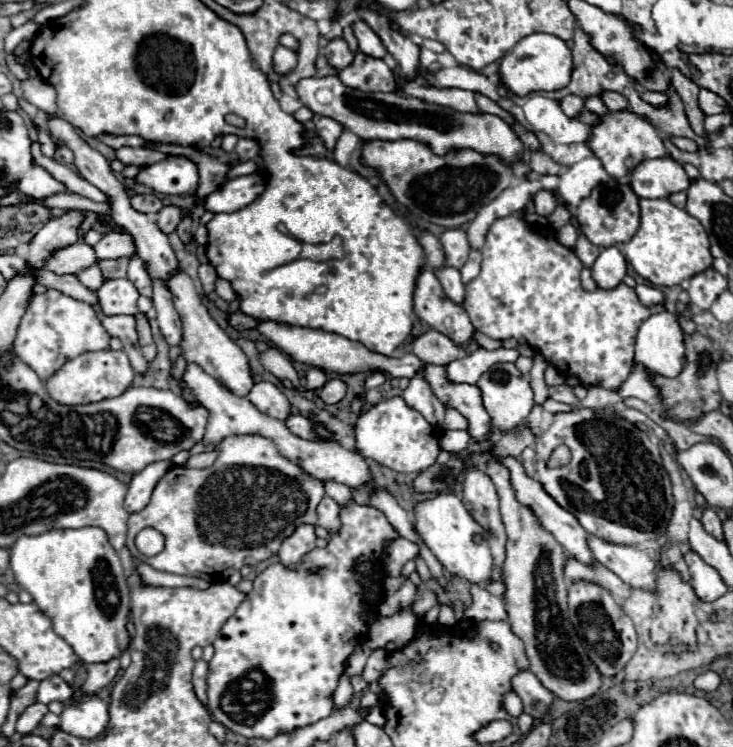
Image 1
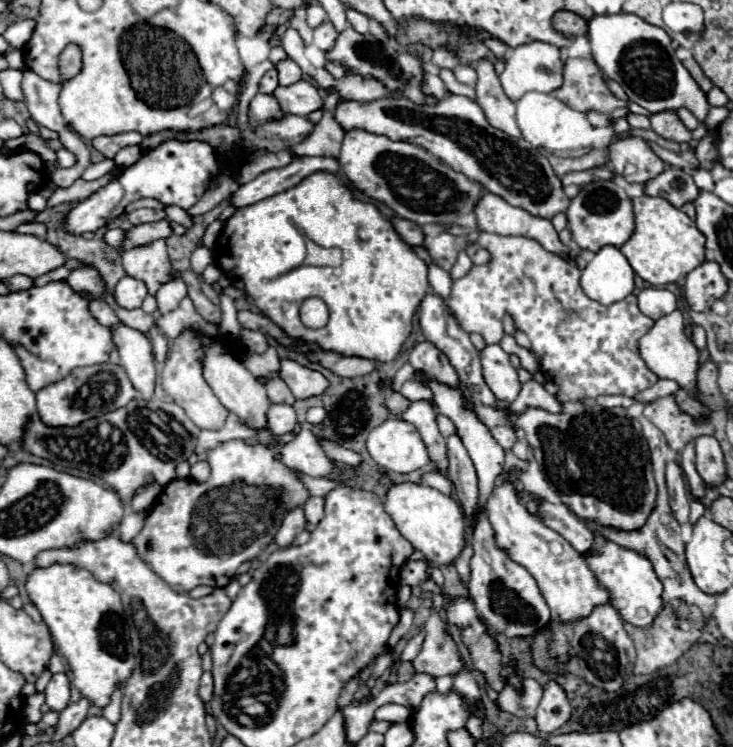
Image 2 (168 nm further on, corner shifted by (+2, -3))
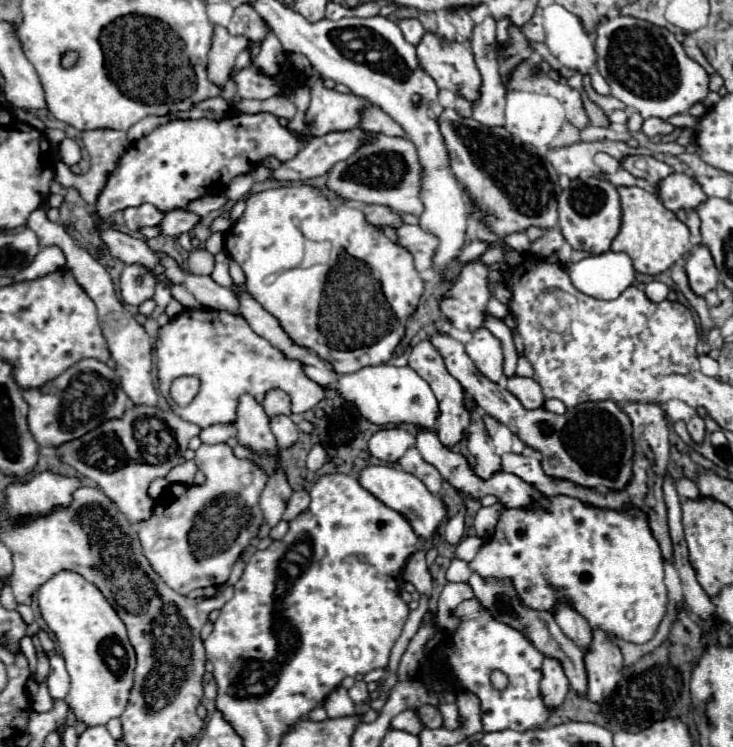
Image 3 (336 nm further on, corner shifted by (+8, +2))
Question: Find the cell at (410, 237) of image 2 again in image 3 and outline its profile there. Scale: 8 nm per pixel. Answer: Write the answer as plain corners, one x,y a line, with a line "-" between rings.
364,205
362,213
364,213
366,221
376,225
376,227
390,225
390,227
396,229
396,227
402,225
402,219
394,211
390,211
388,207
384,207
384,205

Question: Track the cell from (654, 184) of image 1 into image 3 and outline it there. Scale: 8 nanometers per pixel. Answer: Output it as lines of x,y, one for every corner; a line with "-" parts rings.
672,173
658,185
658,189
662,203
674,213
680,209
698,209
698,205
706,201
706,195
702,193
702,187
696,183
696,179
684,173

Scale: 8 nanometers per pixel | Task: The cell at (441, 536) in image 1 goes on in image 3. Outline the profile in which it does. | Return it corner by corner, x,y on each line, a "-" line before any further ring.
368,465
368,467
364,467
360,471
358,483
364,489
368,489
374,497
378,497
384,505
388,505
390,509
402,513
410,521
412,529
416,529
416,533
422,539
430,539
436,533
440,521
446,517
446,507
444,507
442,499
438,495
432,495
418,477
414,477
412,473
406,473
406,471
398,469
398,467

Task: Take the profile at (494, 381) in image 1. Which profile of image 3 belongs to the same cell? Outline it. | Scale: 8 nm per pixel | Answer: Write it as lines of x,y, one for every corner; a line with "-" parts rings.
480,327
472,331
472,339
466,343
466,353
490,381
498,383
502,379
502,345
488,329

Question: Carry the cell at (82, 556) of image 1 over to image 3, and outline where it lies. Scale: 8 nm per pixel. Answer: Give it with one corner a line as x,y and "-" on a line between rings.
60,571
44,583
38,589
38,605
46,625
56,633
58,647
66,661
66,669
72,679
66,701
76,719
86,727
94,727
120,717
128,705
130,689
134,685
136,653
116,611
96,585
72,571

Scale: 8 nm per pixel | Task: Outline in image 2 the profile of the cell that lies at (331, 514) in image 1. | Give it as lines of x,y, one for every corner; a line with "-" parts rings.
312,496
312,498
304,504
304,514
306,514
306,520
308,520
310,524
318,524
320,518
324,518
324,498

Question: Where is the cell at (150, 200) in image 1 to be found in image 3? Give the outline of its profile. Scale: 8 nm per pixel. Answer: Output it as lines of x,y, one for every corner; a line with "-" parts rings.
140,205
140,207
128,207
124,211
124,221
130,231
138,231
148,225
160,225
164,213
158,211
154,205

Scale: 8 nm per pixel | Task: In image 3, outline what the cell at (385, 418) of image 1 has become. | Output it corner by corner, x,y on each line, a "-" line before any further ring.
388,427
372,435
370,453
380,461
396,463
410,447
414,447
414,443
416,439
402,427

